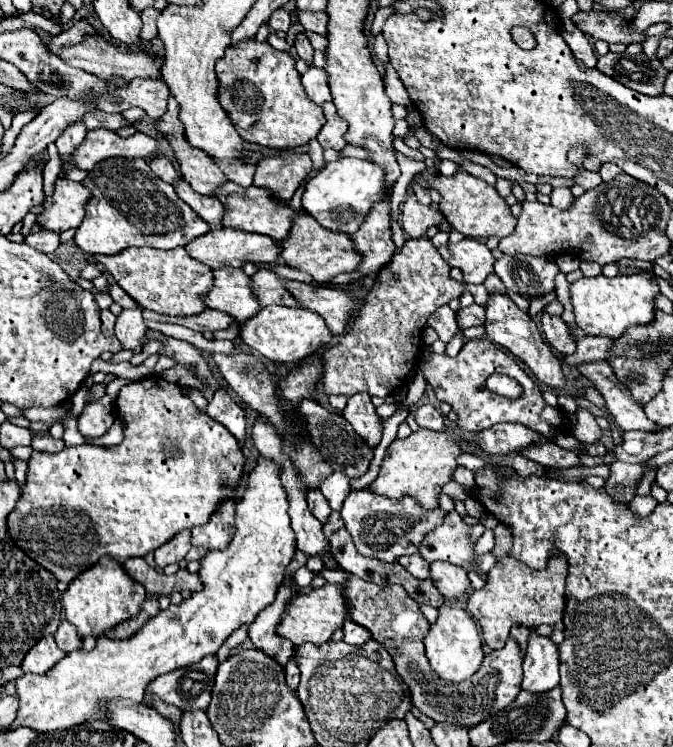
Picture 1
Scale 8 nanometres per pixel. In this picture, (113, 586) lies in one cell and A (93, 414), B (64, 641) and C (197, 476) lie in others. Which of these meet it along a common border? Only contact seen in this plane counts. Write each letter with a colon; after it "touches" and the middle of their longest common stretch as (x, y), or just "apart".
A: apart
B: touches (74, 627)
C: touches (96, 563)

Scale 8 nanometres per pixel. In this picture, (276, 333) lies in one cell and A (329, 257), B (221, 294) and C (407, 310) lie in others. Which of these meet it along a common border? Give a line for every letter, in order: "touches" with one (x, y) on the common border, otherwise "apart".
A: apart
B: touches (250, 317)
C: touches (329, 344)

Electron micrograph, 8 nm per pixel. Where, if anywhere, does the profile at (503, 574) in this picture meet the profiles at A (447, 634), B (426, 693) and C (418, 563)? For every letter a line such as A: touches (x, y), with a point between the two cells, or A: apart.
A: touches (474, 621)
B: touches (503, 646)
C: apart

